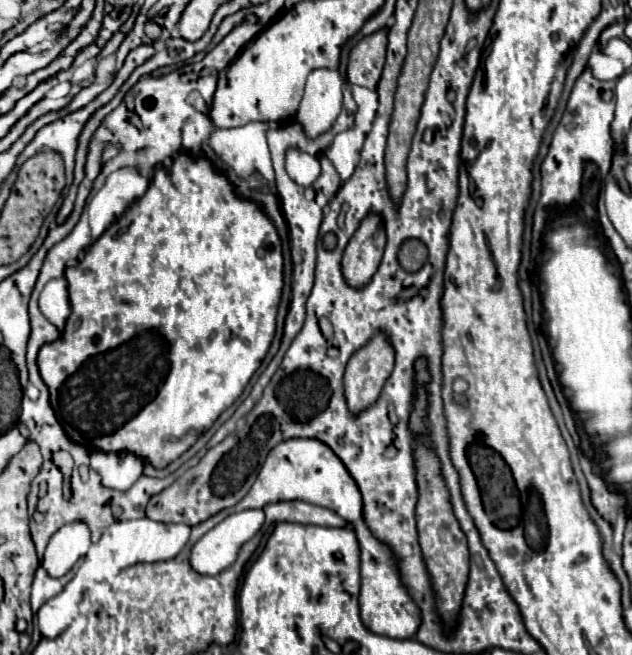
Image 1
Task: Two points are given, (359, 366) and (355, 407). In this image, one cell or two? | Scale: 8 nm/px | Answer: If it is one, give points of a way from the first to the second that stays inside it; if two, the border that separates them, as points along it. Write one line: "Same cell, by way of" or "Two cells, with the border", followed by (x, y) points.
Same cell, by way of (352, 386)

